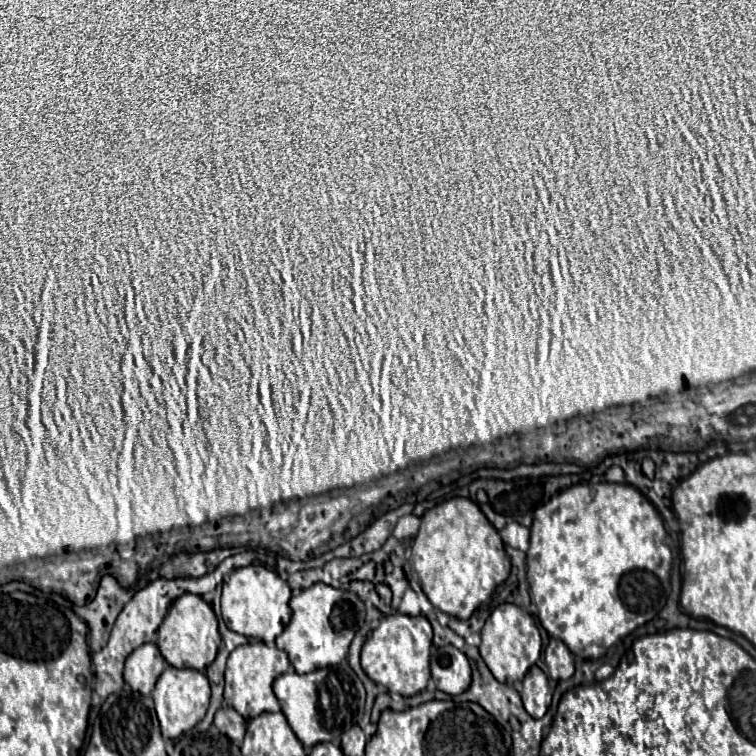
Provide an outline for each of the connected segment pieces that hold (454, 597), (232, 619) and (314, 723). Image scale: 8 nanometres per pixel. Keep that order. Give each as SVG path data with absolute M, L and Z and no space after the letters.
M463 497L451 498L423 514L409 564L431 604L459 620L469 620L491 598L495 588L507 580L511 570L501 536L480 506Z
M245 566L225 576L221 614L227 628L231 628L233 632L243 634L247 638L261 638L267 646L273 646L275 638L283 632L283 628L291 620L289 598L291 588L275 572L267 570L265 566Z
M347 662L309 674L297 674L293 670L285 672L275 680L273 692L281 704L281 712L305 748L313 748L321 742L339 746L341 734L357 724L359 716L363 718L365 688Z

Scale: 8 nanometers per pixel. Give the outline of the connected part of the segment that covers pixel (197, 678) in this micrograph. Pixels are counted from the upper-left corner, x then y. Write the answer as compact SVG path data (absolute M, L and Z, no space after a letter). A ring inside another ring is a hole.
M167 666L153 690L155 710L157 710L157 718L161 722L163 738L177 738L179 734L191 730L199 720L203 720L207 706L209 706L209 696L211 696L209 680L203 672L191 670L191 668Z

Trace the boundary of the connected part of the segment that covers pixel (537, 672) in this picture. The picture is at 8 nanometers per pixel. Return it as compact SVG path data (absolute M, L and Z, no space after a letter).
M531 666L523 680L523 704L533 718L543 718L552 702L553 691L549 686L547 674L539 666Z

